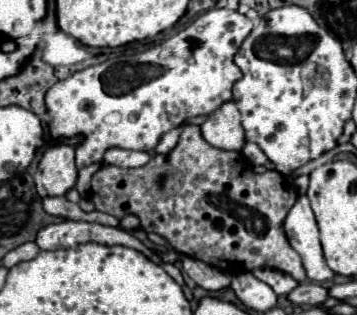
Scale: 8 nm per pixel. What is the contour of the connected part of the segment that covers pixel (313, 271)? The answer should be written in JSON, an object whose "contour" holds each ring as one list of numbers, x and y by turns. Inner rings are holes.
{"contour":[[307,196,297,198,297,202,293,204,293,208,289,210,289,214,285,218,283,228,285,228,291,248,303,260,307,278,311,282,325,282,325,280,333,278,333,270,325,264,325,258,323,258,317,222,315,222]]}

